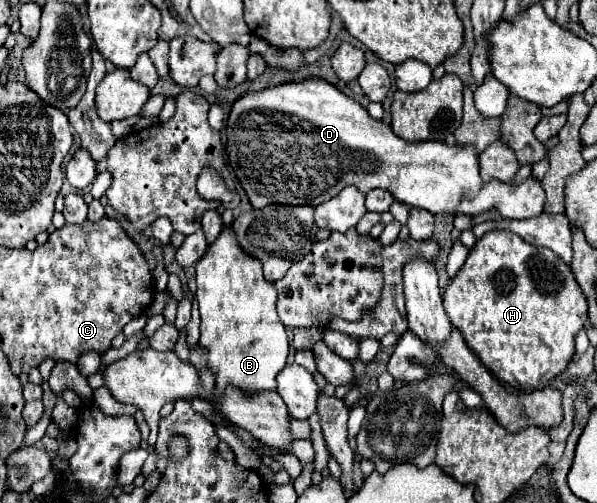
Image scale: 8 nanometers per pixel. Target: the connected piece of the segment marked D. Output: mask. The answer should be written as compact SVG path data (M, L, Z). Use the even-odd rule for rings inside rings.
M308 77L302 81L280 83L262 91L244 93L232 105L226 123L226 137L226 153L230 157L228 161L254 209L262 209L270 203L316 207L338 195L348 185L354 185L364 195L376 187L386 189L394 195L396 201L402 201L408 207L426 209L432 215L464 213L476 217L486 211L498 211L502 217L530 219L542 215L546 203L542 181L536 177L530 175L522 183L502 183L498 179L484 181L480 177L478 165L480 153L474 145L446 145L444 141L404 141L392 131L390 125L372 119L360 103L320 77Z

